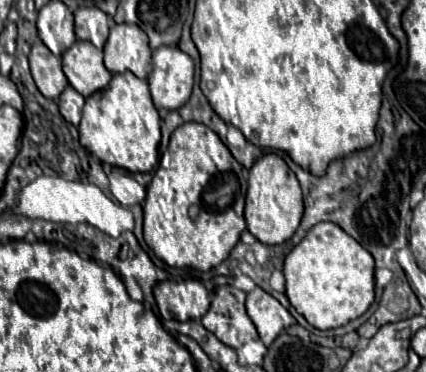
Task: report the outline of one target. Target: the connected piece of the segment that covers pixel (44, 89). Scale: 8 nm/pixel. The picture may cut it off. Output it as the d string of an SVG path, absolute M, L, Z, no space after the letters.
M37 43L31 47L29 65L41 95L47 99L57 99L69 83L61 69L61 59L51 55L51 51L43 43Z

